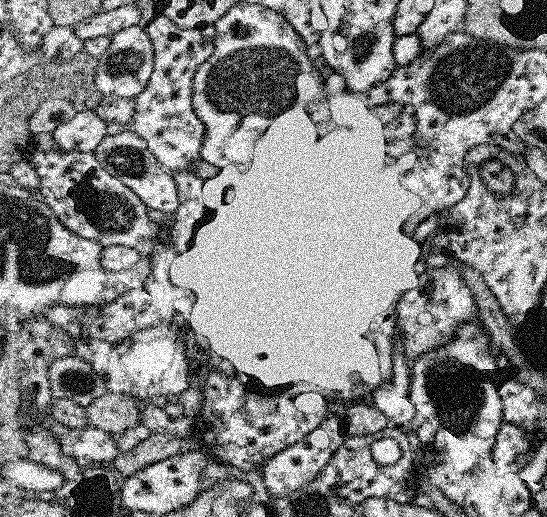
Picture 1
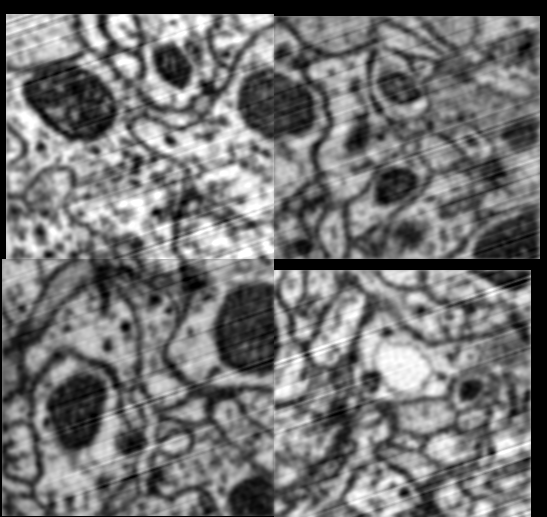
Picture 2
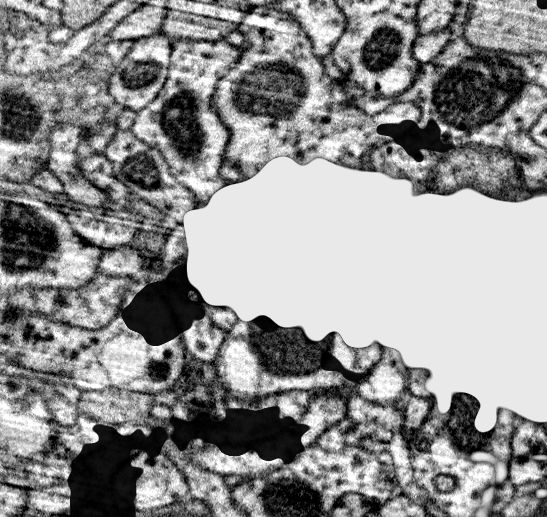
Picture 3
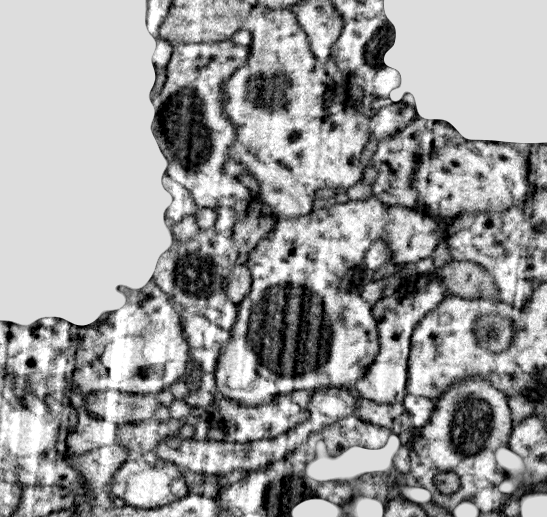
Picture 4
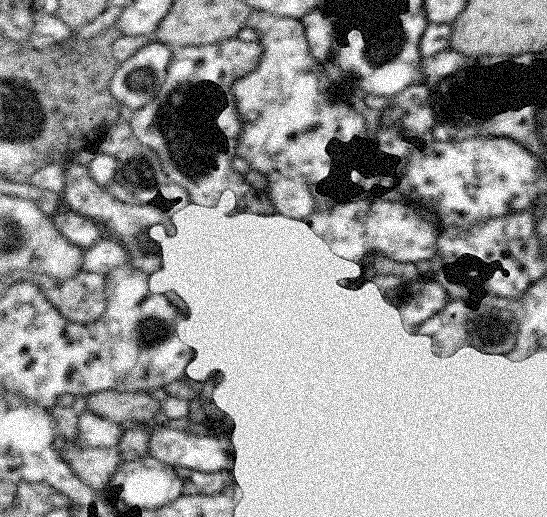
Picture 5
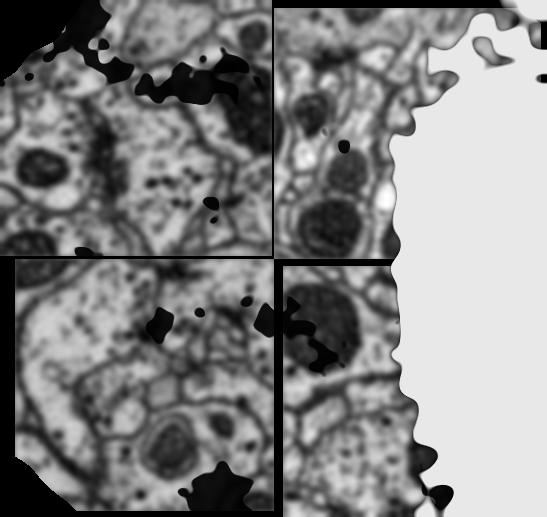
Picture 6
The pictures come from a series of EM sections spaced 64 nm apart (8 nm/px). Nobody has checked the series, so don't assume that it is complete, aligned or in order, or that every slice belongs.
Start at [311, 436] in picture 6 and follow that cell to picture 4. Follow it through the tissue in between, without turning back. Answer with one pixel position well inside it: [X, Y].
[211, 457]

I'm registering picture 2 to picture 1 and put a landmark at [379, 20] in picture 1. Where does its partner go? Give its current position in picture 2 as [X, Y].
[157, 40]

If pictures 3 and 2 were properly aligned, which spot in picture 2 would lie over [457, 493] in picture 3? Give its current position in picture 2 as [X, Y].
[90, 491]

